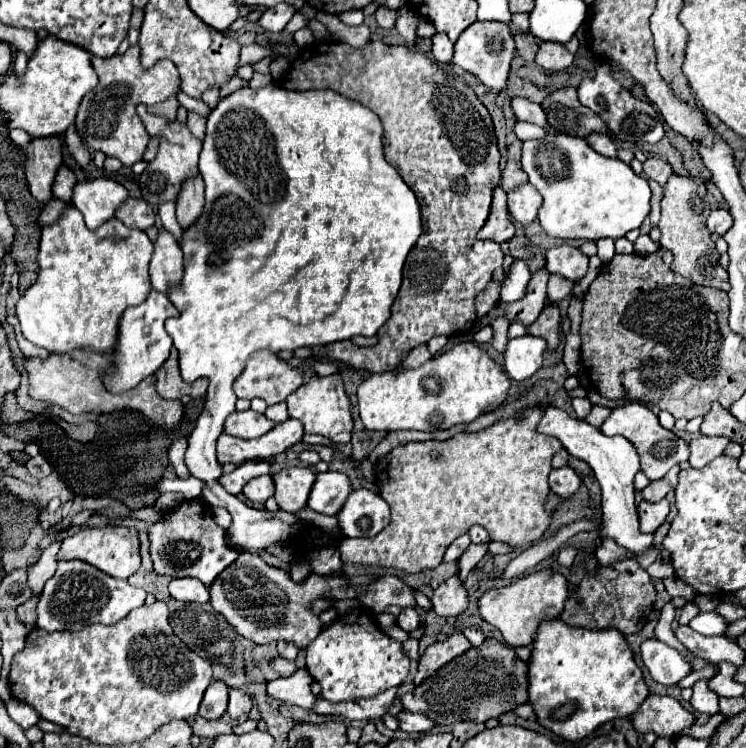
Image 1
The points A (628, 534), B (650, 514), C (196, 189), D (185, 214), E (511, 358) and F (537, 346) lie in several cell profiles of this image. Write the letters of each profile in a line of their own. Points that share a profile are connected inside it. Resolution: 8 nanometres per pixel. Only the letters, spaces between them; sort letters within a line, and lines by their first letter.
A
B
C D
E F

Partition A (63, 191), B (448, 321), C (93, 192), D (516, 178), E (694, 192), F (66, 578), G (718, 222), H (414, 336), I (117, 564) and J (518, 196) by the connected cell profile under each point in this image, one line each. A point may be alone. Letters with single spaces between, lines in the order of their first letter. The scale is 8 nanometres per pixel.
A
B H
C
D
E
F
G
I
J

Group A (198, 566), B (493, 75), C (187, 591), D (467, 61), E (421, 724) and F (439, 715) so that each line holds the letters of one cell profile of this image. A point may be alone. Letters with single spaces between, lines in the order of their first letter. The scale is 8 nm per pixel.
A
B D
C
E
F

